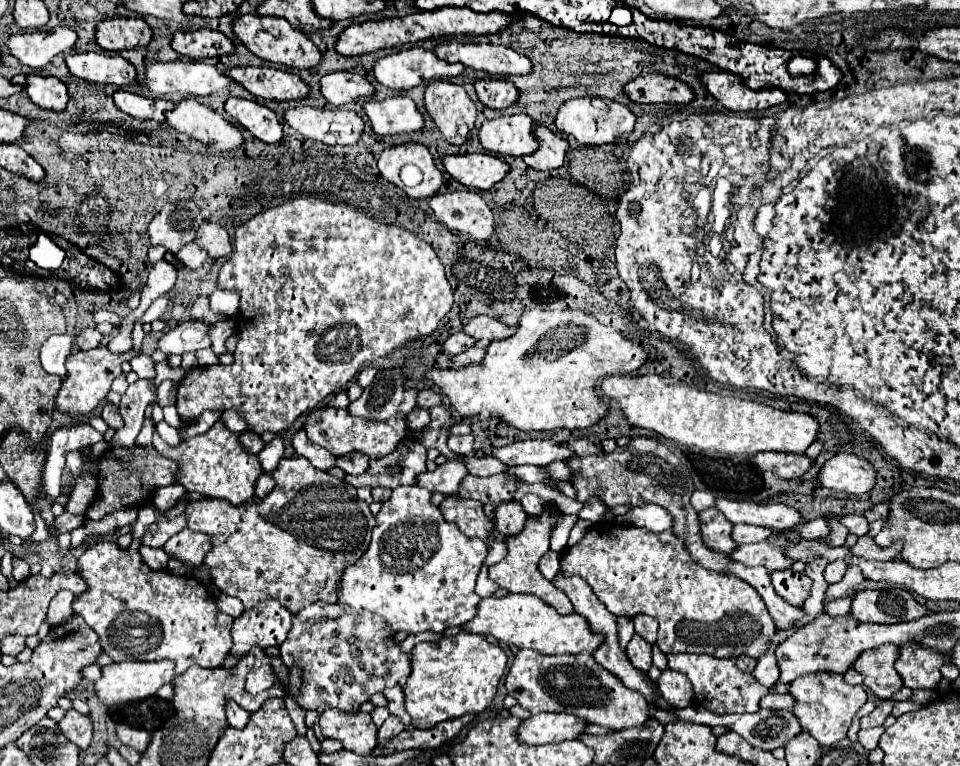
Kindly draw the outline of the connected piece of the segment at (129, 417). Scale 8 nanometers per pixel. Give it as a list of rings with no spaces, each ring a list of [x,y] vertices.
[[[136,381],[128,387],[128,391],[122,395],[122,401],[120,401],[120,415],[124,419],[124,427],[116,431],[114,439],[120,443],[120,445],[126,445],[126,447],[132,447],[140,429],[142,429],[142,423],[144,423],[144,409],[156,399],[156,395],[152,393],[150,389],[150,383],[146,381]]]

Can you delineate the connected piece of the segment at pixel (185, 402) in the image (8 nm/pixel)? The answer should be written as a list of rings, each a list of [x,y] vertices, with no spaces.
[[[316,197],[308,199],[292,199],[288,203],[282,203],[278,207],[266,209],[258,215],[254,215],[248,223],[240,225],[234,235],[234,251],[232,255],[224,261],[224,265],[218,271],[218,287],[236,291],[240,293],[240,307],[238,307],[238,343],[236,343],[236,353],[234,353],[234,363],[232,365],[210,365],[210,367],[196,367],[186,373],[186,377],[178,385],[178,395],[176,395],[176,409],[184,425],[194,423],[204,411],[238,411],[240,417],[246,421],[248,429],[262,435],[264,431],[272,433],[284,433],[302,413],[314,409],[322,399],[328,395],[336,395],[346,389],[346,385],[354,379],[354,375],[370,365],[370,361],[382,359],[396,351],[398,347],[404,347],[420,337],[432,335],[434,329],[438,327],[440,319],[452,309],[454,295],[450,289],[450,283],[444,273],[444,265],[436,257],[434,249],[412,235],[410,231],[394,225],[384,225],[374,221],[372,217],[362,215],[360,211],[348,207],[346,203],[332,203],[332,201],[322,201]]]

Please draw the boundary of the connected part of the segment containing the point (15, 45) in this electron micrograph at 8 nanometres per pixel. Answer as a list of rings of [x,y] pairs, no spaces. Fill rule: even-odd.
[[[56,27],[52,31],[32,31],[8,37],[8,47],[24,65],[40,69],[48,65],[58,53],[74,49],[78,33],[70,27]]]

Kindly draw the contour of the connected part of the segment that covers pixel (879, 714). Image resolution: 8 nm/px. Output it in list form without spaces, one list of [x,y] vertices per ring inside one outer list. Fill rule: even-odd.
[[[892,699],[880,701],[880,705],[870,715],[860,719],[860,729],[870,729],[870,727],[876,727],[876,725],[884,725],[886,717],[892,713],[892,707],[894,707]]]

